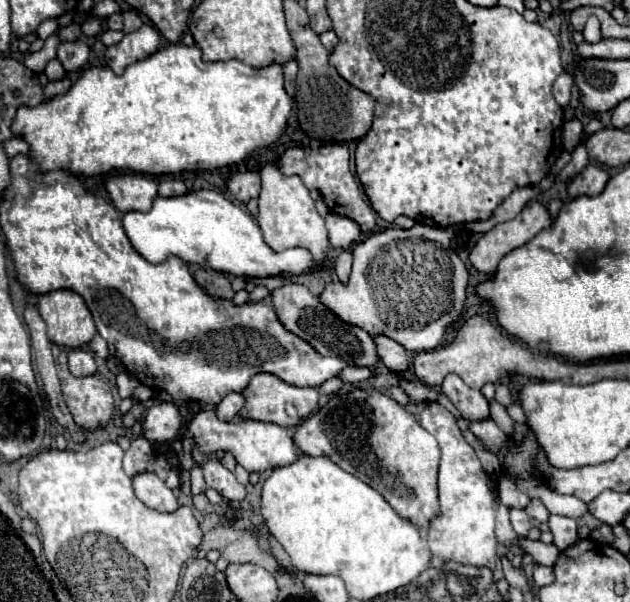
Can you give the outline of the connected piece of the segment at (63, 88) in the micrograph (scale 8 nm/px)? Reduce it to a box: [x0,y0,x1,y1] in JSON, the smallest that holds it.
[43,77,71,101]

